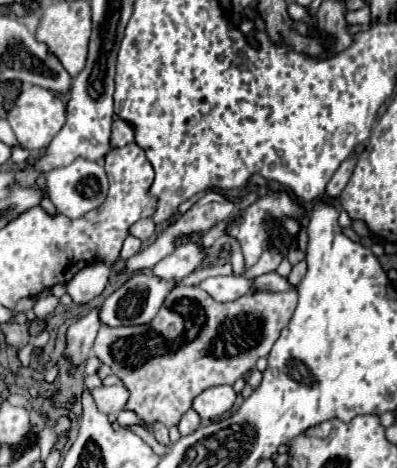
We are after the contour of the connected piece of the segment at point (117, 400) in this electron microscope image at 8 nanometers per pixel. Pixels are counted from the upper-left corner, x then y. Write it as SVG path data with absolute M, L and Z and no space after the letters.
M115 385L115 387L97 387L89 391L91 397L95 399L95 405L99 411L107 413L107 415L115 415L123 409L125 401L127 401L127 389L123 385Z

